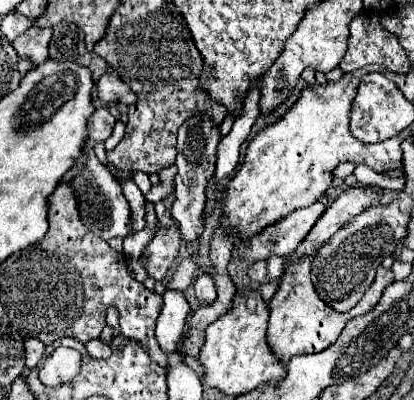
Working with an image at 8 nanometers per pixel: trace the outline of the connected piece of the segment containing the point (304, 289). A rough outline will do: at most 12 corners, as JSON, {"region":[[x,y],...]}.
{"region":[[312,258],[296,260],[268,304],[266,340],[280,362],[322,352],[372,310],[394,274],[338,314],[318,298]]}

